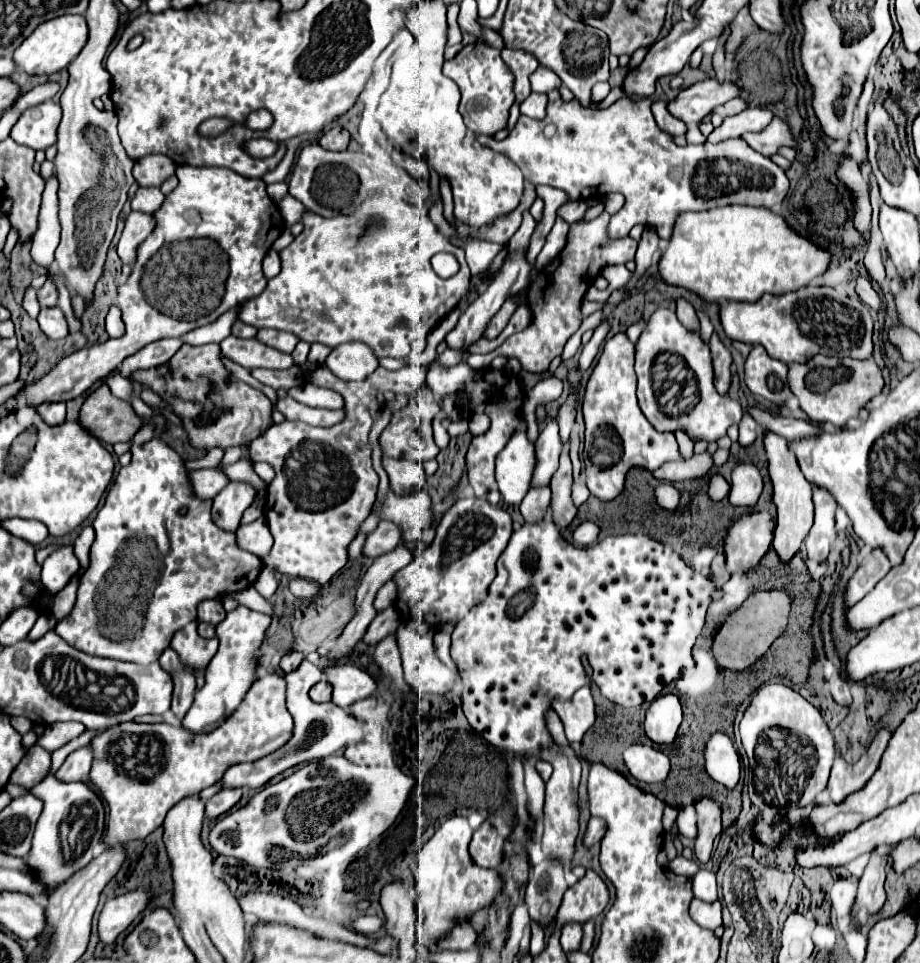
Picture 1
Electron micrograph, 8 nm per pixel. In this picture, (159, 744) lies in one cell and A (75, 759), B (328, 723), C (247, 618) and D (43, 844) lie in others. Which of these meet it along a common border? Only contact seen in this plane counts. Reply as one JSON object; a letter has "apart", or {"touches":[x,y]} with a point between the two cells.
{"A":{"touches":[93,758]},"B":{"touches":[282,745]},"C":{"touches":[225,720]},"D":{"touches":[102,802]}}

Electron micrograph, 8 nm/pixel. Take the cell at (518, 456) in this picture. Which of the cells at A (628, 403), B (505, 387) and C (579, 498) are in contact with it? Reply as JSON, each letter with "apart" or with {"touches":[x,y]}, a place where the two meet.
{"A":"apart","B":{"touches":[501,450]},"C":"apart"}

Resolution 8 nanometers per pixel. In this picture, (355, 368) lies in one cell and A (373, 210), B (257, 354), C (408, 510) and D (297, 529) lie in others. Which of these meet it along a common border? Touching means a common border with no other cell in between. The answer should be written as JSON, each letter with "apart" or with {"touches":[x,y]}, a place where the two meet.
{"A":{"touches":[363,343]},"B":"apart","C":"apart","D":{"touches":[349,380]}}

